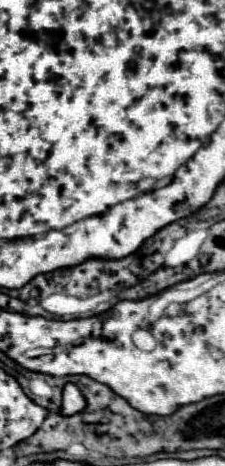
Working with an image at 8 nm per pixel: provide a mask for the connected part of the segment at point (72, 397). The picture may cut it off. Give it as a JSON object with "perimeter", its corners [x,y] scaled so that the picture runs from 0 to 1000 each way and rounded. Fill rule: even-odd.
{"perimeter":[[[316,820],[289,824],[289,850],[280,850],[280,888],[342,888],[378,876],[378,854],[351,841],[351,833]]]}

